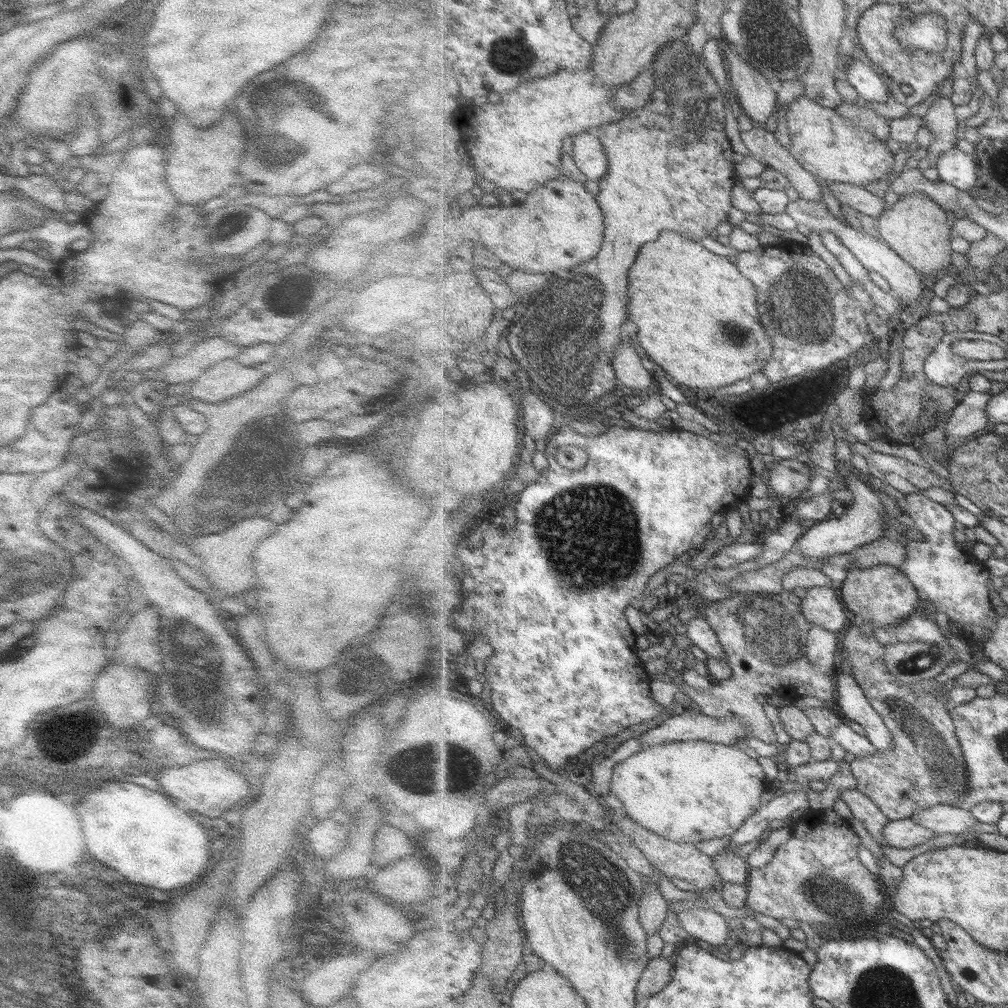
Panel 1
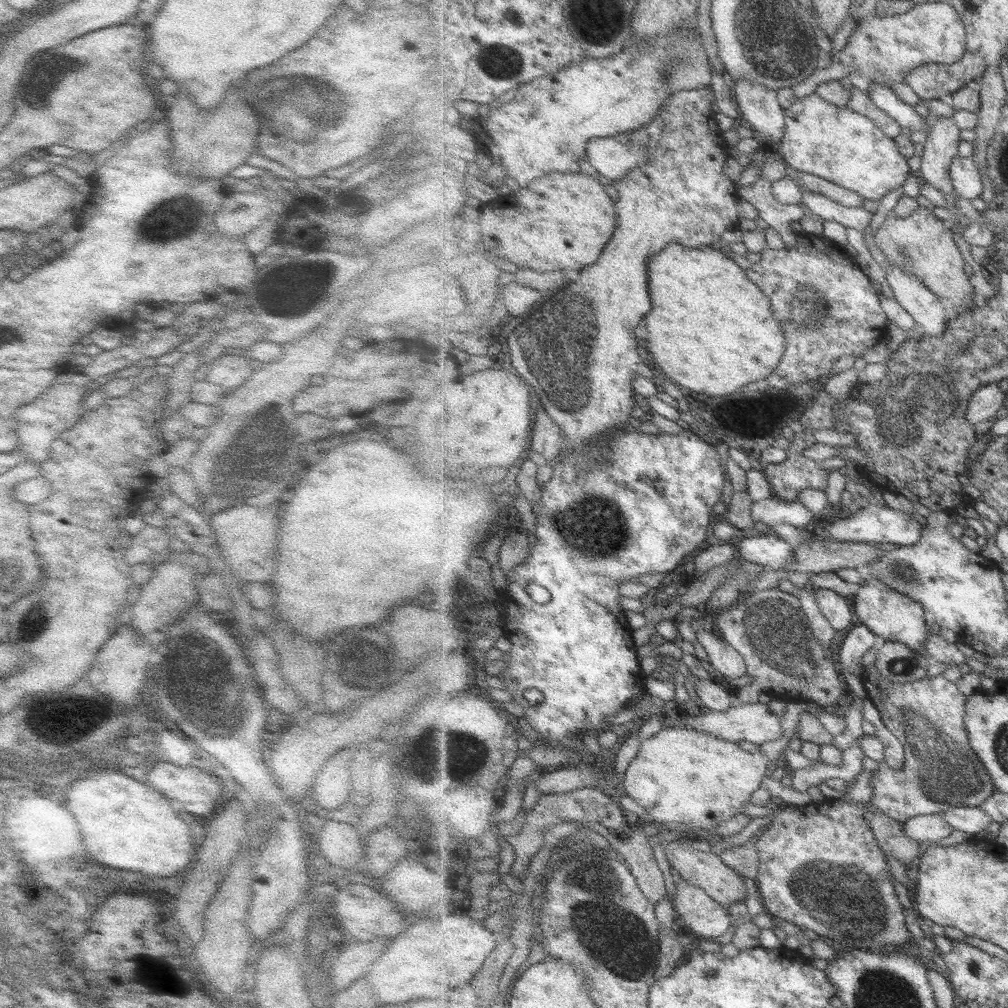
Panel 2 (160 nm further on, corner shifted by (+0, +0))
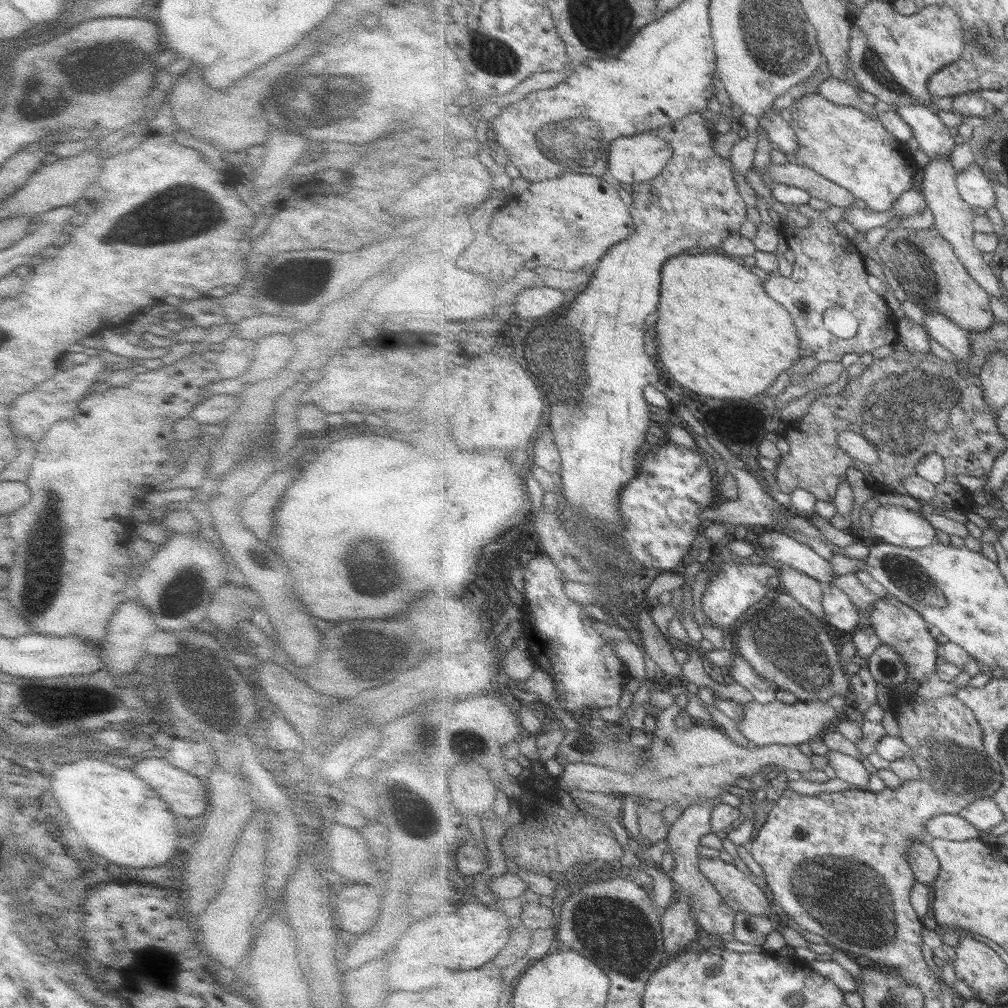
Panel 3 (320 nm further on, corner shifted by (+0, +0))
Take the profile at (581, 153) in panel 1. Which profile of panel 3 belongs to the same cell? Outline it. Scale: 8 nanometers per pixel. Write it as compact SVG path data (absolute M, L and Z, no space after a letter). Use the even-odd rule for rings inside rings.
M656 131L622 137L614 140L609 146L607 173L625 184L649 182L662 173L665 165L672 159L673 153L671 143L663 139Z

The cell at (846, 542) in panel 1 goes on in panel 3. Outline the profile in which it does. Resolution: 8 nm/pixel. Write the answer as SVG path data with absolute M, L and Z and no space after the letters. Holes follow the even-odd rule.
M885 505L875 509L870 533L901 549L923 549L937 542L935 528L929 520L918 511L912 512L901 506Z

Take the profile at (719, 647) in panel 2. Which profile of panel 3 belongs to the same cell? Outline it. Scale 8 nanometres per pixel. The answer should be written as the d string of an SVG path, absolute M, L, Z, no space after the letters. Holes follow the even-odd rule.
M734 655L734 661L729 668L729 674L735 682L745 687L754 697L755 702L769 704L777 700L777 691L773 690L761 675L741 655Z

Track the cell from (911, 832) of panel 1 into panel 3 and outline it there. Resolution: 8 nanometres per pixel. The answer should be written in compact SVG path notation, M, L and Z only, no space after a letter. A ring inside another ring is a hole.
M959 814L936 816L927 823L927 828L928 833L924 838L927 844L930 844L933 839L945 839L955 842L973 840L974 838L979 839L981 831Z

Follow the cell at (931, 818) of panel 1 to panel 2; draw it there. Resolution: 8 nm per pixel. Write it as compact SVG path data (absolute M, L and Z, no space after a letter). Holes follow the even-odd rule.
M957 807L940 812L940 815L954 828L967 834L976 835L985 830L994 820L981 807Z

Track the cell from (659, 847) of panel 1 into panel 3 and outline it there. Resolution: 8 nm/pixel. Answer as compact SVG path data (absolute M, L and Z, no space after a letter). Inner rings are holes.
M703 857L700 858L700 869L736 912L770 917L775 920L775 913L771 910L773 900L768 892L762 890L739 868L718 857L713 859Z

